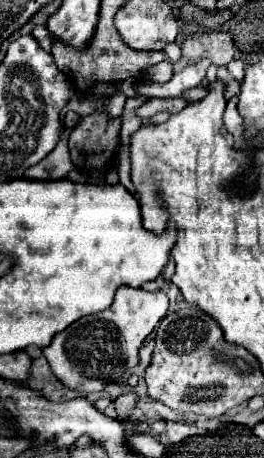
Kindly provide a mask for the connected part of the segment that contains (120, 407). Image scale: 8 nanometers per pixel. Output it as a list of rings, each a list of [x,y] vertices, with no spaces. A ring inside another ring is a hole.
[[[134,391],[124,393],[124,395],[120,395],[120,397],[114,401],[116,413],[118,413],[118,419],[120,419],[120,421],[126,421],[126,419],[132,415],[132,409],[136,407],[136,401],[138,401],[138,395],[136,395]]]

